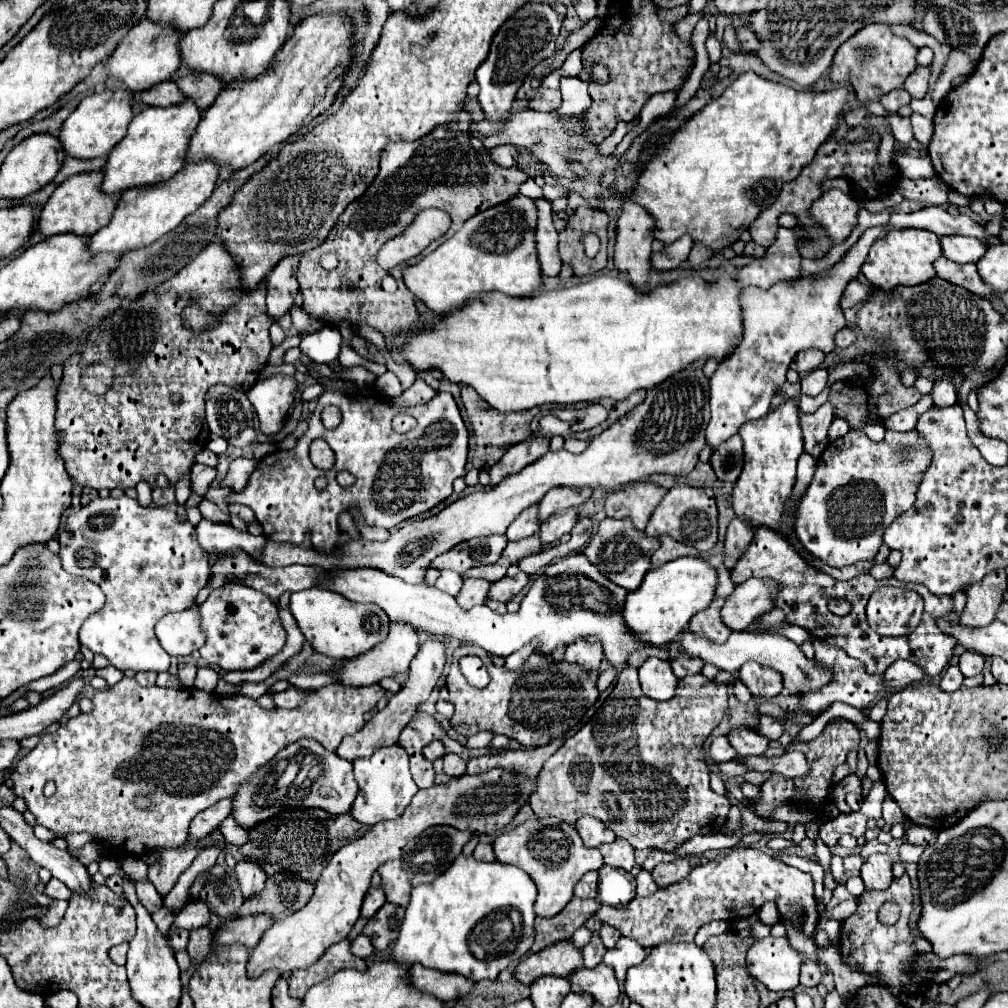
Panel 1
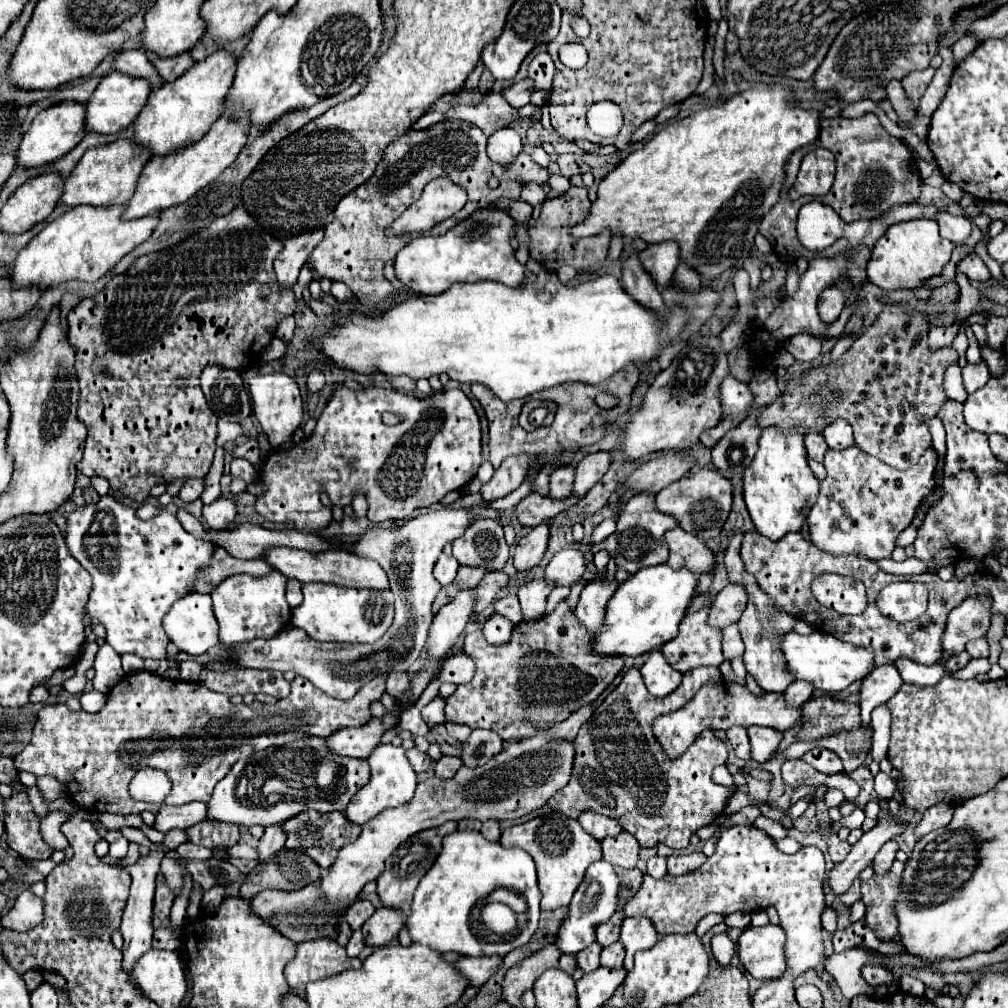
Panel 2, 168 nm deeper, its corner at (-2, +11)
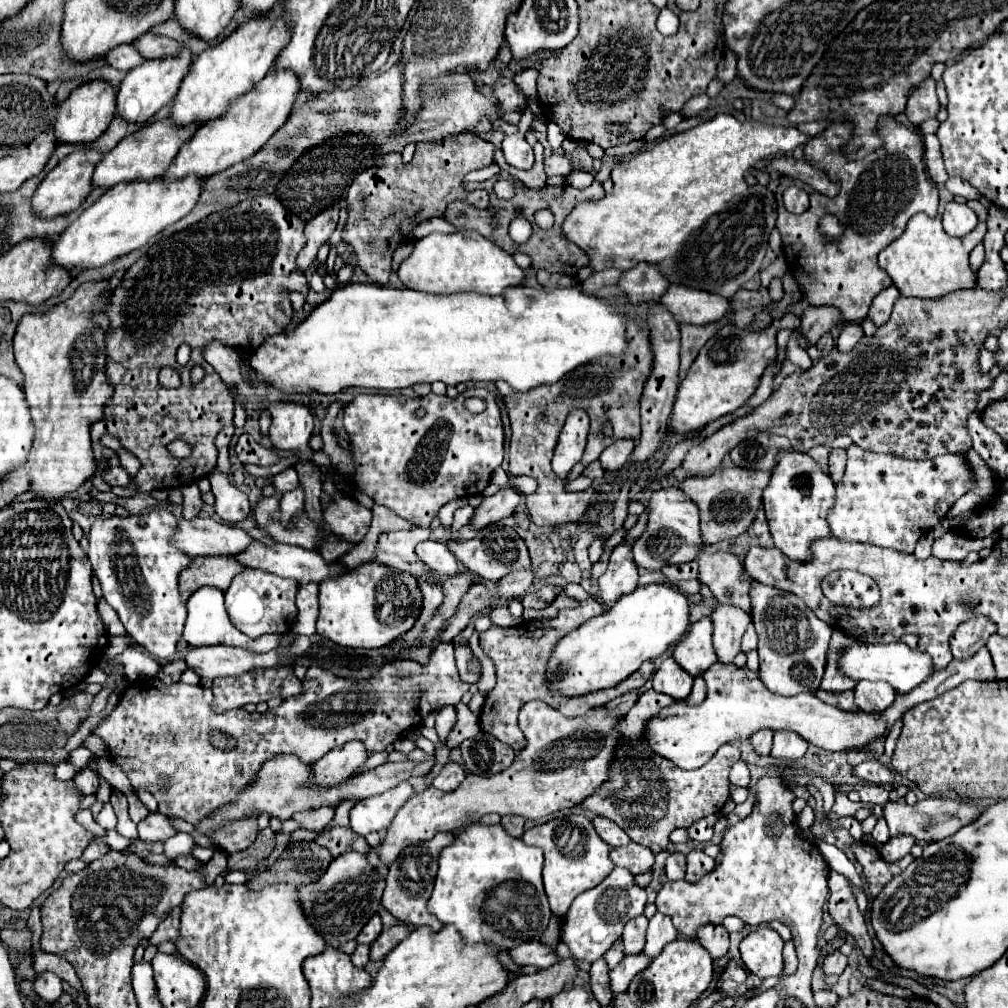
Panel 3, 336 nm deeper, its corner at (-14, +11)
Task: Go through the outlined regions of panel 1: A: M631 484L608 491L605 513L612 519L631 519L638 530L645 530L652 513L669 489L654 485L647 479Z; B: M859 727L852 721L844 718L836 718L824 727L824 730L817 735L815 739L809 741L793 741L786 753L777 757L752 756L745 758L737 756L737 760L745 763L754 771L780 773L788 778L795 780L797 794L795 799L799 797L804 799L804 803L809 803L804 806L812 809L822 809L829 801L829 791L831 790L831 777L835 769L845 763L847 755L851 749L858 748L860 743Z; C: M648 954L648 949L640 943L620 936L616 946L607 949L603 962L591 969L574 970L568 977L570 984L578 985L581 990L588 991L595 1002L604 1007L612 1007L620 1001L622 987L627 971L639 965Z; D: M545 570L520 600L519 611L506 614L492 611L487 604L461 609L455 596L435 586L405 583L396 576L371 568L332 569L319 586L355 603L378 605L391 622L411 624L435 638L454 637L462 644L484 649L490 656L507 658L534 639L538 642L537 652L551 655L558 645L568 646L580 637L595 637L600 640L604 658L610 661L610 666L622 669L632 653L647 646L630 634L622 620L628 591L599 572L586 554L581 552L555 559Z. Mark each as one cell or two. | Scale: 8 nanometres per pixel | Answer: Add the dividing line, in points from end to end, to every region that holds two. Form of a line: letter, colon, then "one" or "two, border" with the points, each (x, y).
A: one
B: two, border (789, 748), (796, 748), (801, 751), (810, 769), (810, 772), (805, 777), (794, 779)
C: two, border (603, 962), (606, 962), (613, 969), (620, 986)
D: one

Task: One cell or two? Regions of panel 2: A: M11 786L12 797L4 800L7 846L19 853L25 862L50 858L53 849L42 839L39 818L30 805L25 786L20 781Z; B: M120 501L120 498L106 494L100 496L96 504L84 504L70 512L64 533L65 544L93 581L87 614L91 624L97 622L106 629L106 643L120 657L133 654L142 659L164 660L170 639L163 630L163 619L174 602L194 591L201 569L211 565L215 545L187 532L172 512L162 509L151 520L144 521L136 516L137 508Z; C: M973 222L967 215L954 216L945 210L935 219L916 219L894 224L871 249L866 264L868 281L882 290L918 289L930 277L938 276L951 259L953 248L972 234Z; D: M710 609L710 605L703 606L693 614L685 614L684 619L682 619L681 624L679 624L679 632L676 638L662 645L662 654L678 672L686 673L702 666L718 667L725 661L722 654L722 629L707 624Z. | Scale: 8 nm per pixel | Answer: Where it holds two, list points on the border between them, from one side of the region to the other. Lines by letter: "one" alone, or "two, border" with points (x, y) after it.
A: one
B: one
C: two, border (935, 219), (939, 234), (943, 238), (949, 239), (955, 245)
D: one

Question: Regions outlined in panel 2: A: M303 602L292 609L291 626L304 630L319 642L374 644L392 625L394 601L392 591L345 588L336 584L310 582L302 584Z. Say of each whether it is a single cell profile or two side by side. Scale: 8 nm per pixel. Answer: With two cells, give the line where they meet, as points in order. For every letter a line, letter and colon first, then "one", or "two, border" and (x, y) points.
A: one

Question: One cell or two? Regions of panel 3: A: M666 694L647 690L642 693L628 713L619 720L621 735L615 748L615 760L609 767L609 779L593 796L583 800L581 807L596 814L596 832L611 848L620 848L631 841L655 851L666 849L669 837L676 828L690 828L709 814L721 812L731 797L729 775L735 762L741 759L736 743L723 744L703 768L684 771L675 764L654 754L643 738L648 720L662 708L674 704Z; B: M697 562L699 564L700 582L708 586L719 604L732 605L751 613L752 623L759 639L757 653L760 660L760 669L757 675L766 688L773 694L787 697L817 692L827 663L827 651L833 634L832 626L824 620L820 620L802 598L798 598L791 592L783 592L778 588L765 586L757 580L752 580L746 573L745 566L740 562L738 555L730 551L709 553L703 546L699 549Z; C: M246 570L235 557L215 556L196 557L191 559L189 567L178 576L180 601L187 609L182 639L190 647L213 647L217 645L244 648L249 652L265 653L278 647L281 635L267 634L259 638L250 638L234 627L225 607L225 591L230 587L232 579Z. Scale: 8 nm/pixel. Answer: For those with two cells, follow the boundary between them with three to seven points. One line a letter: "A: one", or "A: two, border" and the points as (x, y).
A: two, border (596, 815), (613, 820), (631, 840)
B: two, border (752, 580), (749, 589), (751, 613)
C: two, border (224, 591), (217, 587), (203, 586), (196, 590), (186, 600), (186, 603)

